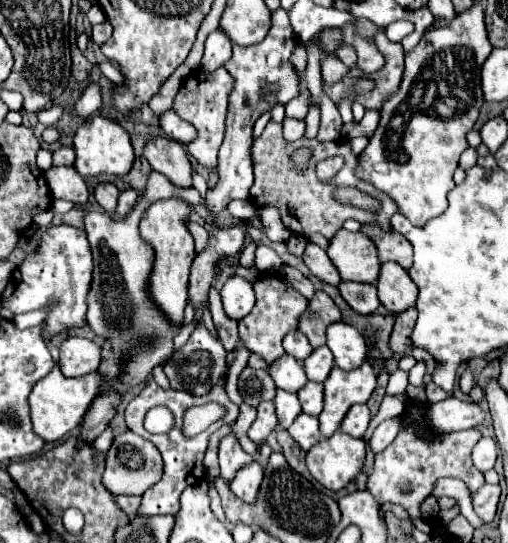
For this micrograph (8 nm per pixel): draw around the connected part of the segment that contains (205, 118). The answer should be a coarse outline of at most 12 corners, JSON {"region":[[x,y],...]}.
{"region":[[225,68],[193,72],[175,112],[199,136],[189,152],[217,166],[233,78]]}

